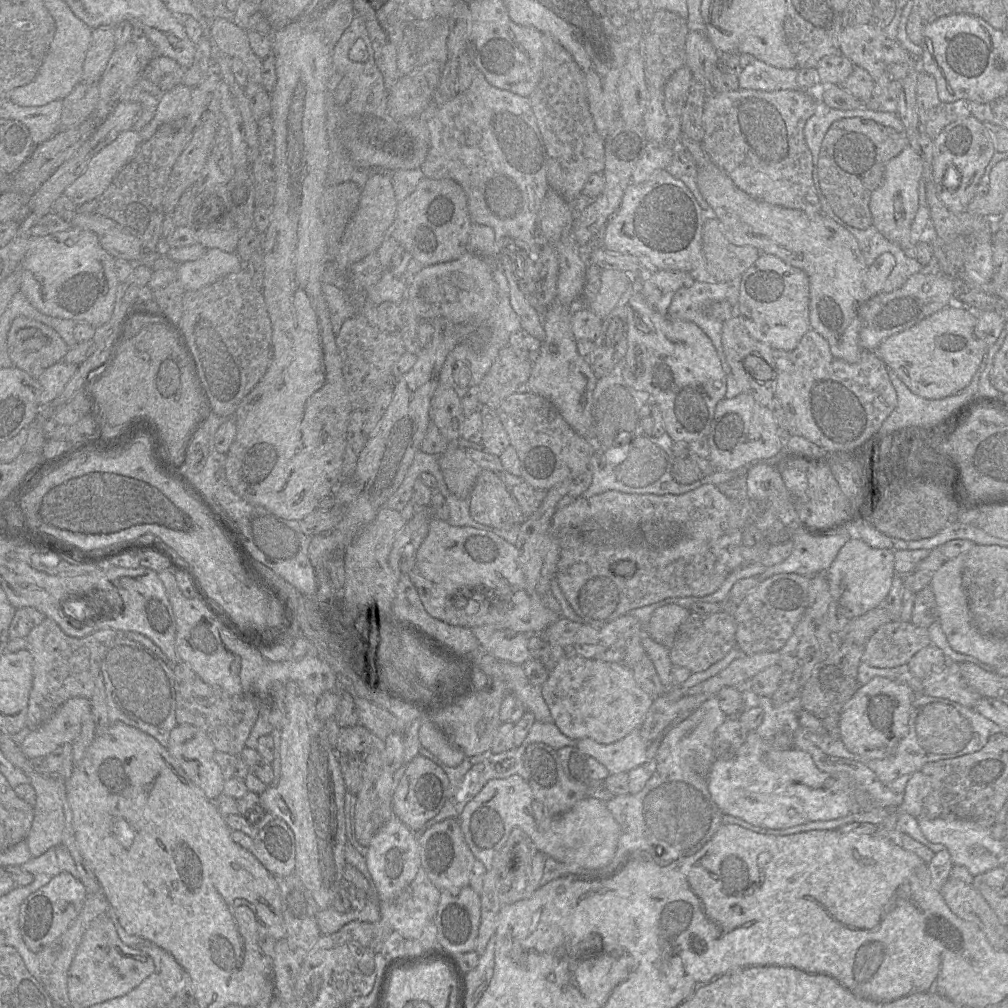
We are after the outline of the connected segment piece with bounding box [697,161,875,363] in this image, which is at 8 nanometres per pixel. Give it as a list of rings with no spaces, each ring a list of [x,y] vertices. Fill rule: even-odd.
[[[708,161],[705,166],[701,166],[700,168],[698,168],[697,183],[701,194],[703,195],[703,197],[705,198],[705,200],[712,209],[711,215],[713,215],[721,223],[724,233],[731,243],[737,246],[752,246],[757,250],[759,250],[760,253],[774,255],[783,260],[785,263],[795,268],[803,270],[807,274],[807,276],[809,277],[809,284],[810,284],[810,303],[809,303],[810,327],[818,334],[820,334],[829,343],[831,353],[835,358],[842,359],[848,363],[856,363],[860,360],[863,351],[875,351],[875,350],[863,350],[860,345],[859,334],[862,327],[862,307],[871,297],[868,297],[864,289],[864,275],[868,266],[865,263],[864,257],[860,251],[857,240],[850,232],[848,232],[844,227],[839,225],[837,222],[833,221],[823,212],[814,213],[814,212],[805,212],[803,210],[797,210],[797,209],[788,209],[781,206],[772,205],[749,196],[747,193],[740,190],[734,184],[734,182],[725,173],[725,171],[723,171],[720,167],[718,167],[711,161]]]

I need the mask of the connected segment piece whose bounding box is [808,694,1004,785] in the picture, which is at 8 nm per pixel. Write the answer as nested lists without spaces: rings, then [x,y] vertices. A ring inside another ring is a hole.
[[[920,694],[912,703],[909,732],[901,739],[897,749],[889,757],[864,760],[848,750],[838,735],[831,735],[830,733],[808,732],[808,739],[829,755],[865,763],[884,785],[888,785],[899,777],[921,771],[926,763],[977,752],[987,744],[990,736],[997,733],[1004,732],[1000,726],[985,718],[975,709],[948,699]]]

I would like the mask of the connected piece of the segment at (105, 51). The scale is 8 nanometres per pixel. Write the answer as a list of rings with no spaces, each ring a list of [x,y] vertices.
[[[101,25],[92,29],[92,37],[84,63],[81,81],[99,83],[107,63],[116,48],[114,27]]]

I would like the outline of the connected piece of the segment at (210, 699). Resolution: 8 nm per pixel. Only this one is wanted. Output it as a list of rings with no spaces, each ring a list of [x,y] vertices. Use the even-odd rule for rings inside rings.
[[[183,662],[173,663],[175,680],[175,717],[177,724],[190,724],[203,730],[214,744],[215,750],[239,756],[246,740],[259,716],[256,701],[249,694],[228,694],[218,687],[205,683],[192,669]]]

